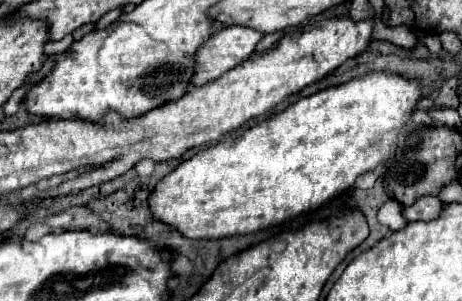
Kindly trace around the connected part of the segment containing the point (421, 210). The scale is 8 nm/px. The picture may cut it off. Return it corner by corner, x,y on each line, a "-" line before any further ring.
426,196
414,202
414,206
404,208
404,216
414,222
414,220
436,220
442,214
442,200
436,196

